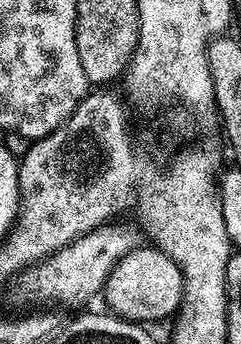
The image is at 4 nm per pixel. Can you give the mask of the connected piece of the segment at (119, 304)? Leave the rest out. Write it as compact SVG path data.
M154 245L134 247L121 257L109 273L101 292L101 299L107 302L106 310L128 319L131 323L152 325L158 319L170 320L183 299L183 278L179 267L164 251Z

